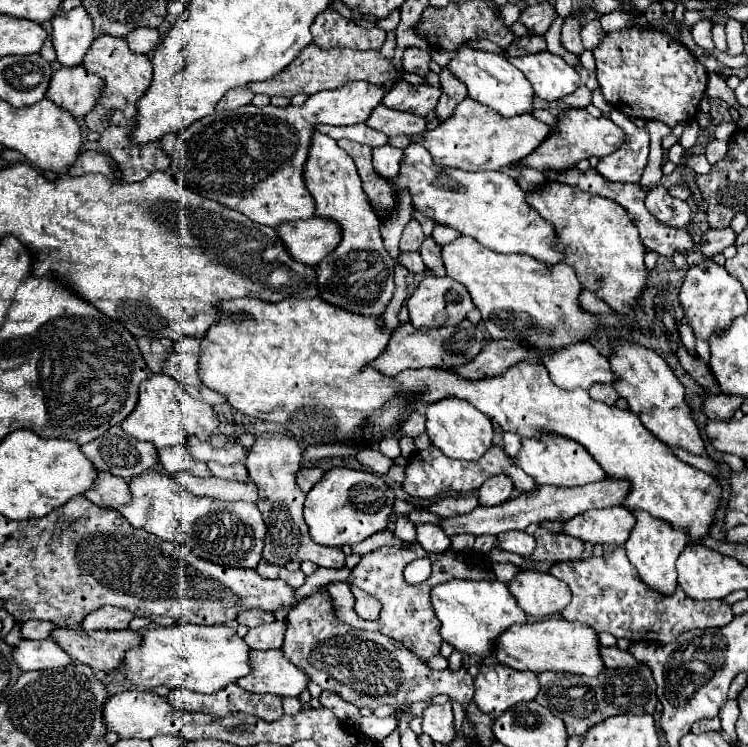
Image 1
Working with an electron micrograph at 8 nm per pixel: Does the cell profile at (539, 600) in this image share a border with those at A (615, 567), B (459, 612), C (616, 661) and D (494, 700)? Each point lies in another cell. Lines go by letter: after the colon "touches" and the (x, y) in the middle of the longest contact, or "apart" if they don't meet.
A: touches (566, 585)
B: touches (516, 600)
C: apart
D: apart

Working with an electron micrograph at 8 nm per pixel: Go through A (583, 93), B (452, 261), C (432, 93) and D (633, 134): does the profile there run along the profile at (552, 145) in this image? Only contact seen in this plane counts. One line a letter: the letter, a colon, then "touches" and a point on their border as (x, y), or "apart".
A: touches (574, 107)
B: apart
C: apart
D: touches (621, 130)

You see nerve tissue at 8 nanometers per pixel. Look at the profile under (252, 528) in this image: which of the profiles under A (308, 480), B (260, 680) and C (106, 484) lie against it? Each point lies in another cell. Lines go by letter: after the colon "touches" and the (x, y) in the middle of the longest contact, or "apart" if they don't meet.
A: apart
B: apart
C: touches (129, 495)

